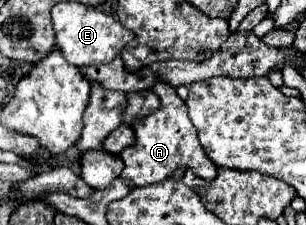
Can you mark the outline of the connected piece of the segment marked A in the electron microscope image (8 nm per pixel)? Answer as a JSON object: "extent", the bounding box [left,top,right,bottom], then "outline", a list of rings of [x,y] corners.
{"extent":[120,80,216,186],"outline":[[[156,80],[150,88],[160,98],[160,108],[152,110],[146,116],[140,116],[132,128],[134,128],[134,144],[130,148],[124,148],[120,152],[120,158],[124,160],[124,178],[130,178],[134,186],[148,186],[164,180],[170,176],[178,166],[186,166],[196,170],[196,174],[204,180],[212,180],[216,176],[216,164],[206,156],[204,148],[198,142],[196,128],[188,118],[188,110],[184,100],[176,94],[176,88],[168,82]]]}

